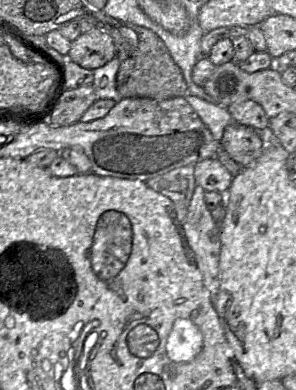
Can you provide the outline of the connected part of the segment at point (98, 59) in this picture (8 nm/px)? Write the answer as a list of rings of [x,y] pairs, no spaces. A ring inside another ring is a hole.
[[[95,27],[72,41],[66,57],[83,68],[95,70],[115,56],[116,47],[111,35]]]

